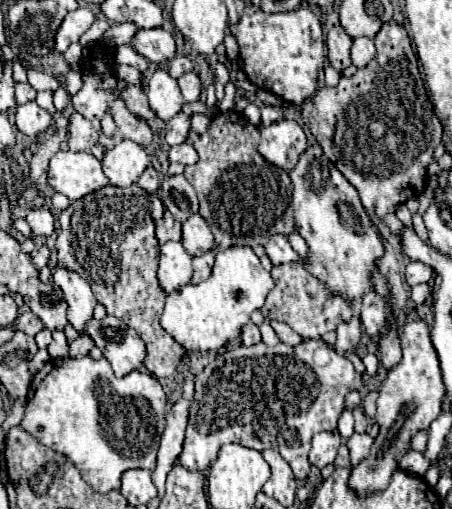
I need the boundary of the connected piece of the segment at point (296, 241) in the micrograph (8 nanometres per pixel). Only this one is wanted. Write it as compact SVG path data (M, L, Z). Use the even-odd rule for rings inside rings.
M298 232L290 234L290 236L288 236L288 240L290 240L292 248L294 248L294 250L300 254L300 258L306 258L306 256L308 256L308 246L304 244L304 238L302 238Z

